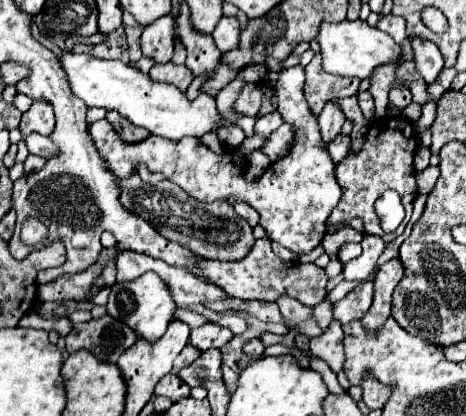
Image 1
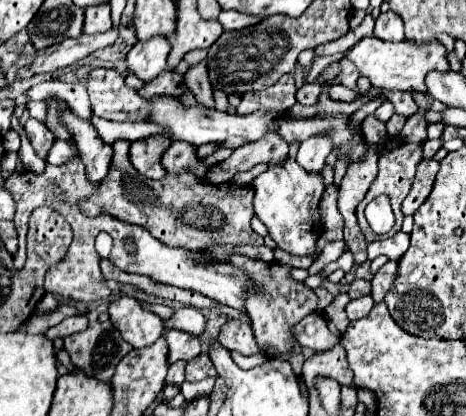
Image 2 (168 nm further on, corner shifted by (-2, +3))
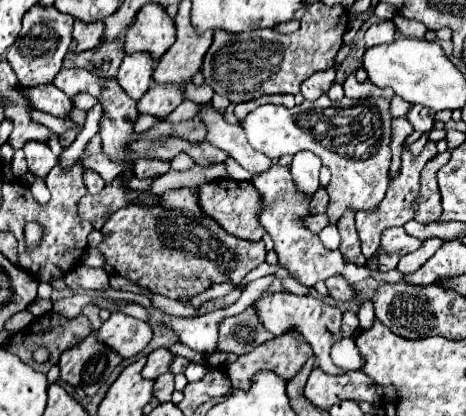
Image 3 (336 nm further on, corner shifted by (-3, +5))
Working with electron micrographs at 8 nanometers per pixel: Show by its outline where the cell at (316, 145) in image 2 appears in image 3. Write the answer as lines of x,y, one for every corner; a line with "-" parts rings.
300,151
294,155
290,171
292,171
292,179
296,181
302,193
316,193
316,189
320,187
318,183
320,167
322,167
322,161
314,153

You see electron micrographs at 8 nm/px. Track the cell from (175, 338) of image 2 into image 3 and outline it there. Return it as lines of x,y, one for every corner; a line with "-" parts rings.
154,349
150,355
148,355
148,361
142,369
142,375
146,379
156,379
158,375
162,375
164,371
170,369
170,363
174,361
174,353
170,353
170,349

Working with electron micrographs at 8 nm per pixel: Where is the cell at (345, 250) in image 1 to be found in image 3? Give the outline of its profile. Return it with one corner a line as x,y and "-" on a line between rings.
283,278
282,284
283,291
294,293
296,295
307,295
310,290
309,288
306,288
305,286
298,283
293,278

